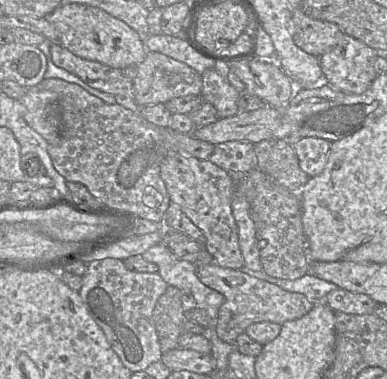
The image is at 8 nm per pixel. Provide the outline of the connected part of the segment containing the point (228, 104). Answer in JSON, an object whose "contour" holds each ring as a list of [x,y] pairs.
{"contour":[[[216,69],[206,70],[201,77],[200,96],[204,102],[208,102],[215,107],[219,119],[239,113],[237,100],[240,93]]]}

